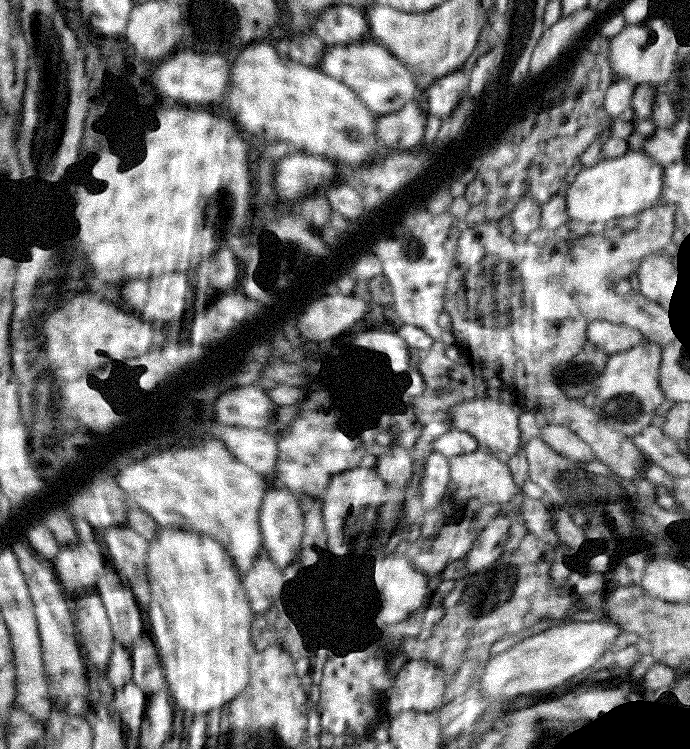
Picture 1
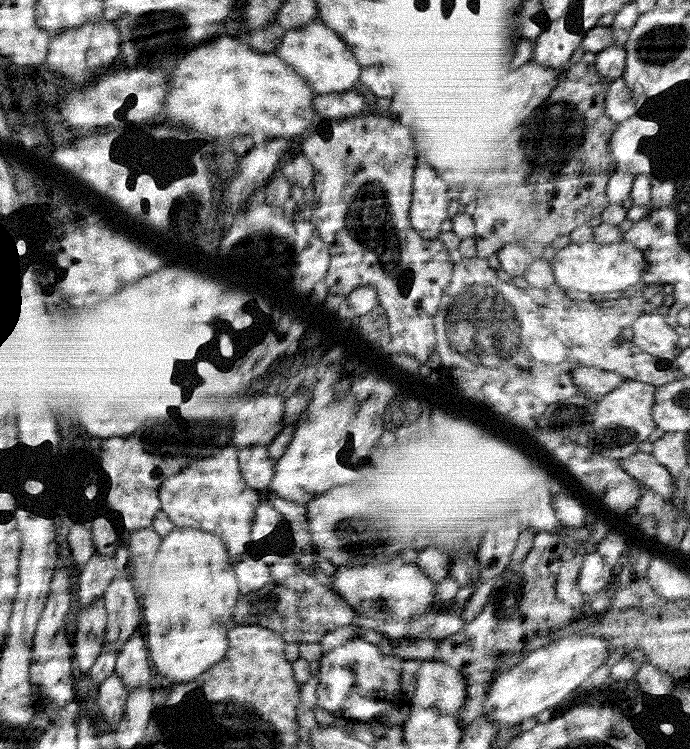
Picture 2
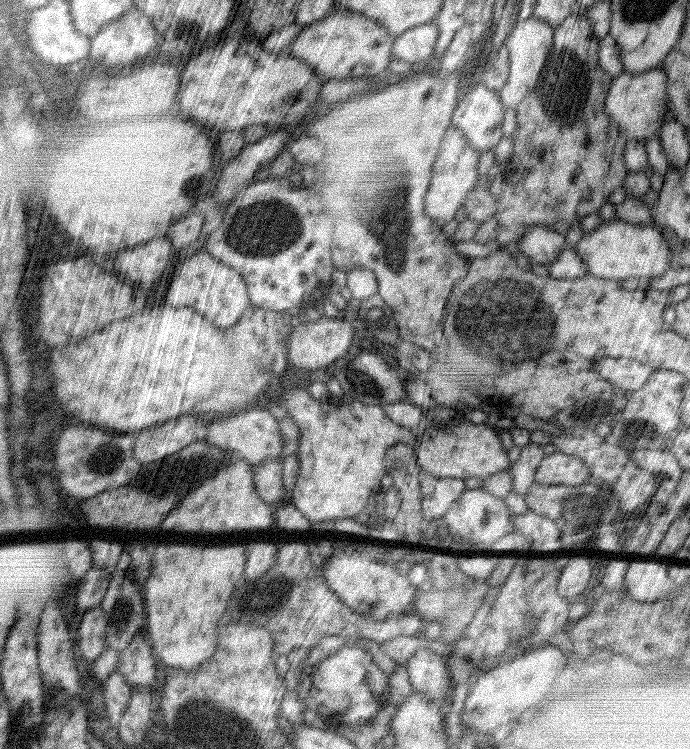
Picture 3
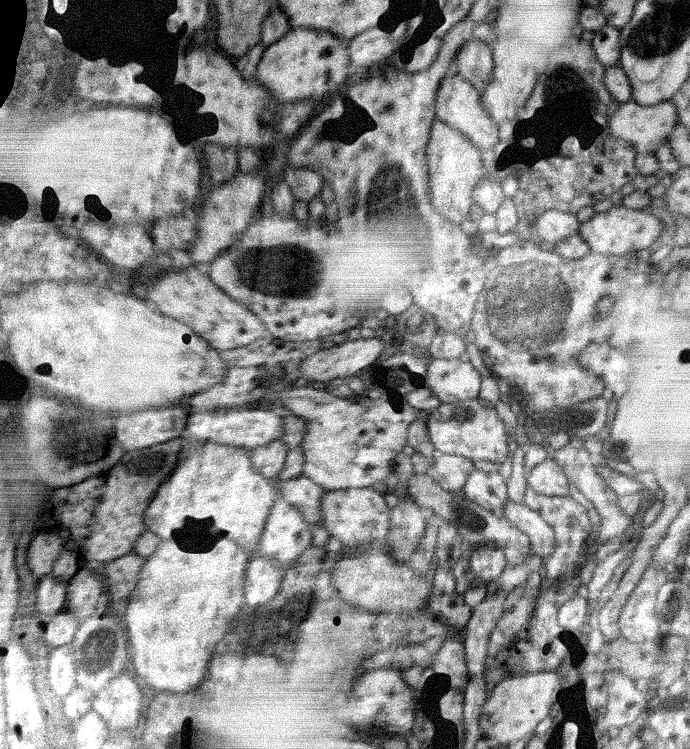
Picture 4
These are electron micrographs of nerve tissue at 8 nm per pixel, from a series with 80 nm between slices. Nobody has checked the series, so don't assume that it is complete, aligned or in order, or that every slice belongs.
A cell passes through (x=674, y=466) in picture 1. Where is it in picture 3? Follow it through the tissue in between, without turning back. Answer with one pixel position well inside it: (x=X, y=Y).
(x=666, y=462)

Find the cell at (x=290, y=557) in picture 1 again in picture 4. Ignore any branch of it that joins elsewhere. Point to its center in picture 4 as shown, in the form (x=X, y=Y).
(x=286, y=535)

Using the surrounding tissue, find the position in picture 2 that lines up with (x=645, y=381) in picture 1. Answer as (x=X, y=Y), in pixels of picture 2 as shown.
(x=644, y=415)

